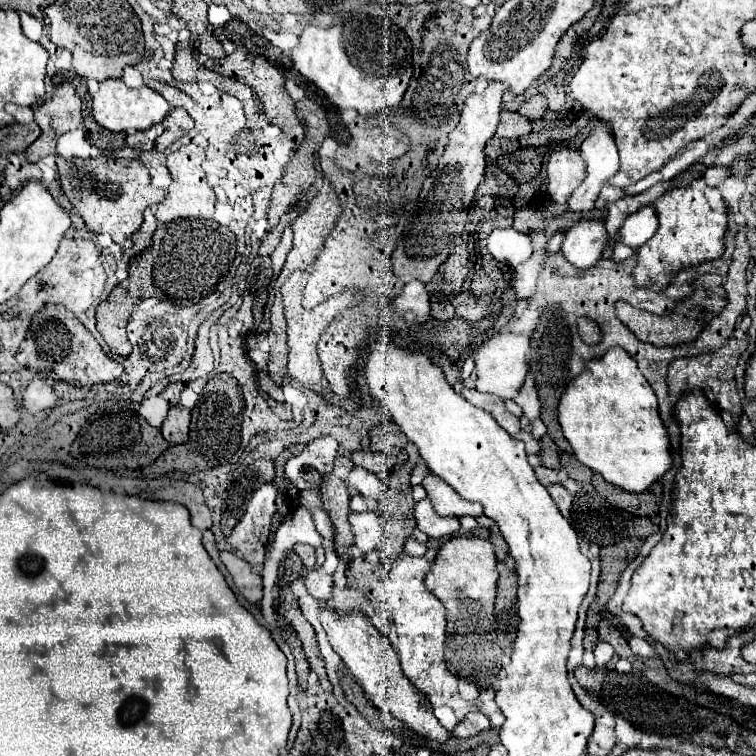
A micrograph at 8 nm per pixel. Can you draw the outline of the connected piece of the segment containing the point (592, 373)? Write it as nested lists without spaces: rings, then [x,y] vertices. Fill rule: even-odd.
[[[611,347],[603,357],[585,363],[581,375],[567,383],[559,399],[559,425],[573,455],[605,481],[643,493],[671,467],[669,437],[659,419],[657,397],[627,351]]]

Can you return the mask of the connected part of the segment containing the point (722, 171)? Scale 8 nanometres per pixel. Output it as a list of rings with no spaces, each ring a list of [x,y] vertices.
[[[707,167],[699,179],[703,179],[707,185],[713,187],[713,185],[717,185],[717,181],[725,179],[727,175],[729,175],[729,169],[725,169],[725,167]]]

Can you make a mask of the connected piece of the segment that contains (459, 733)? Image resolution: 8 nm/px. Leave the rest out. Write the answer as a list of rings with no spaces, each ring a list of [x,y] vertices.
[[[469,713],[455,729],[453,729],[453,735],[455,737],[473,737],[481,731],[489,729],[489,717],[483,715],[483,713]]]

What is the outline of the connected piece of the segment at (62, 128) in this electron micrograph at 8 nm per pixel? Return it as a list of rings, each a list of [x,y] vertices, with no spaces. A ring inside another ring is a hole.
[[[61,83],[53,97],[35,109],[35,123],[41,127],[41,135],[25,151],[25,157],[31,163],[37,163],[45,155],[55,155],[57,139],[63,133],[79,127],[81,99],[71,83]]]

